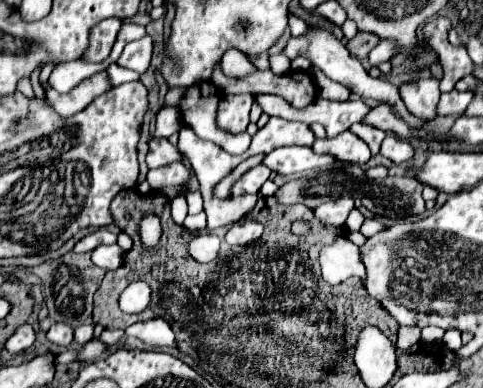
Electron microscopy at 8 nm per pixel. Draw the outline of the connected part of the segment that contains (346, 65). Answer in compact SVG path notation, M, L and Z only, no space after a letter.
M307 27L307 31L305 31L301 37L291 37L291 39L289 39L289 43L287 43L287 47L285 47L283 53L285 53L289 59L295 59L295 57L299 57L299 55L305 57L305 59L309 59L313 67L321 69L329 79L345 85L351 93L355 93L355 95L361 97L361 99L377 99L377 101L385 101L385 103L393 105L395 111L397 111L411 127L419 127L419 125L423 123L421 119L413 117L413 115L405 109L405 105L403 105L403 101L401 101L401 97L399 97L399 91L397 91L389 81L375 79L375 77L367 75L367 71L363 69L363 65L359 63L359 59L357 59L357 57L351 57L351 53L345 49L345 45L343 45L331 31L327 31L327 29L323 29L323 27Z

